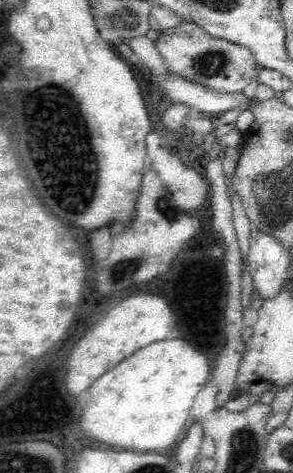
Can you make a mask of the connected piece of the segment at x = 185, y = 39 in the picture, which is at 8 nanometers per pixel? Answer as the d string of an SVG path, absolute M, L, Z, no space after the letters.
M186 21L165 30L155 43L172 75L181 75L215 91L235 94L258 78L259 65L247 47L225 39L216 39L195 22Z

